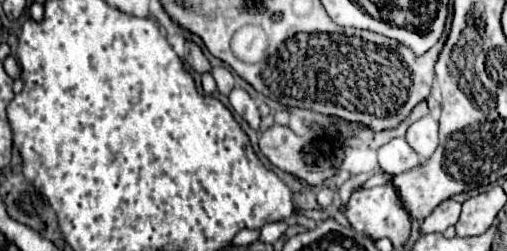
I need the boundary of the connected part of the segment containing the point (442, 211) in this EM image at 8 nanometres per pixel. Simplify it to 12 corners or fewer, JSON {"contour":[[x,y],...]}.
{"contour":[[444,200],[420,232],[444,232],[460,218],[462,204]]}

